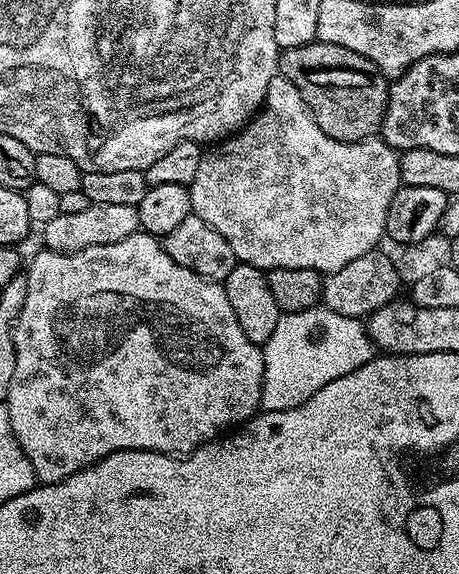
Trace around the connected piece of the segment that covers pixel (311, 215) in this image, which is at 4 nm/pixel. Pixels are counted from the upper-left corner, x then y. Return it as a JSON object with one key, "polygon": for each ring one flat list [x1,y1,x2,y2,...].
{"polygon":[[282,75,272,77,270,86,266,90,266,98,259,112,240,129,239,132,227,137,223,142,217,143,213,152,205,151,198,162,198,174,194,174,194,182,188,188,192,199,192,211,202,222,206,222,226,242,230,242,230,250,234,250,237,261,241,264,249,264,255,268,271,270,274,268,312,268,315,272,327,274,342,270,354,258,362,258,362,254,373,251,380,239,386,235,388,226,388,211,394,194,401,188,400,183,400,158,397,149,385,144,383,139,359,140,357,144,338,142,330,138,318,126,314,114,306,106,298,86,290,82]]}

